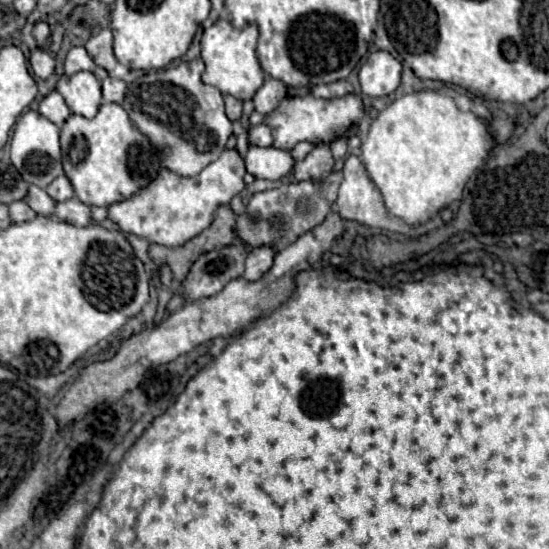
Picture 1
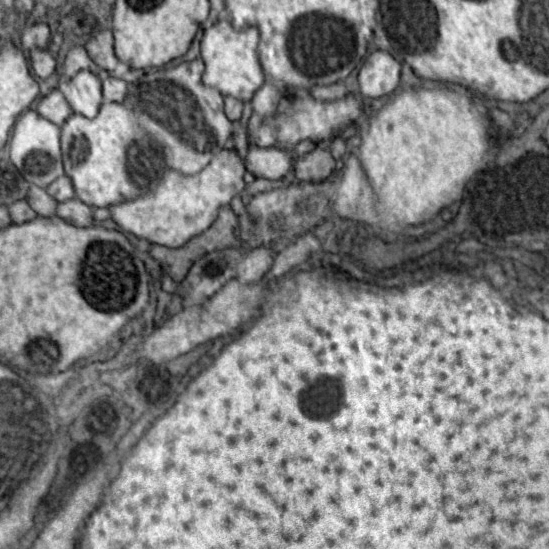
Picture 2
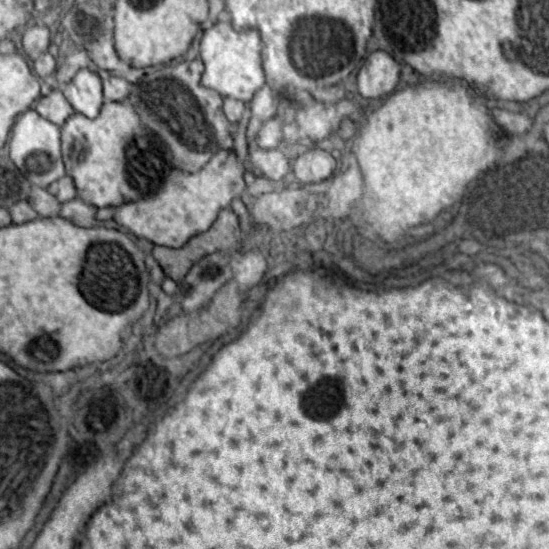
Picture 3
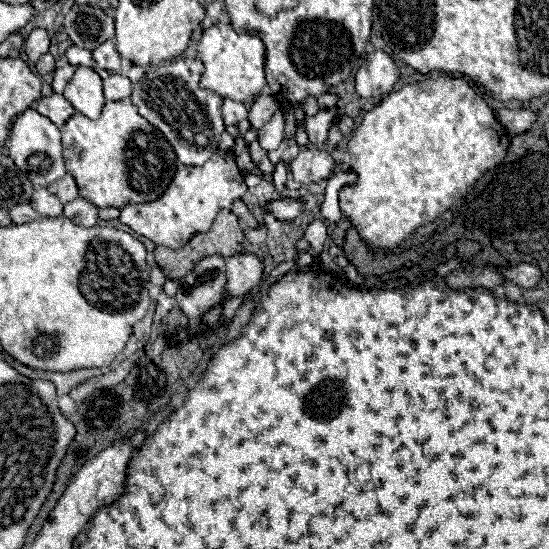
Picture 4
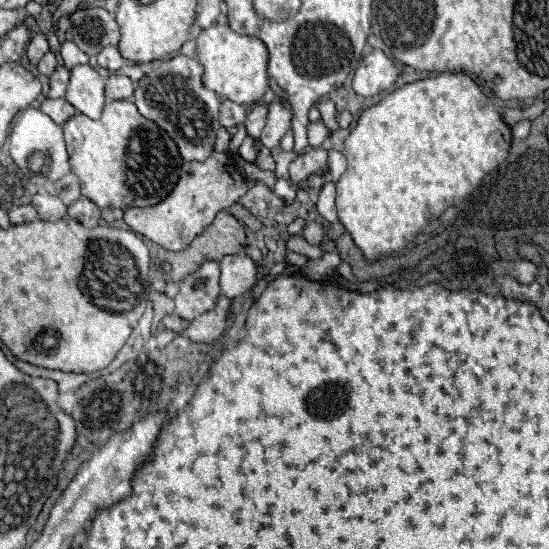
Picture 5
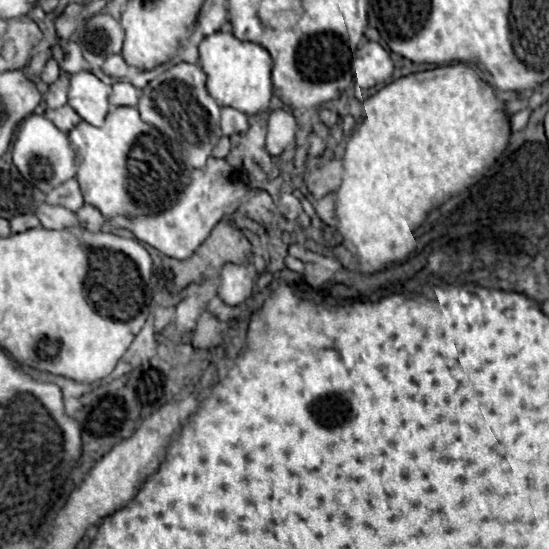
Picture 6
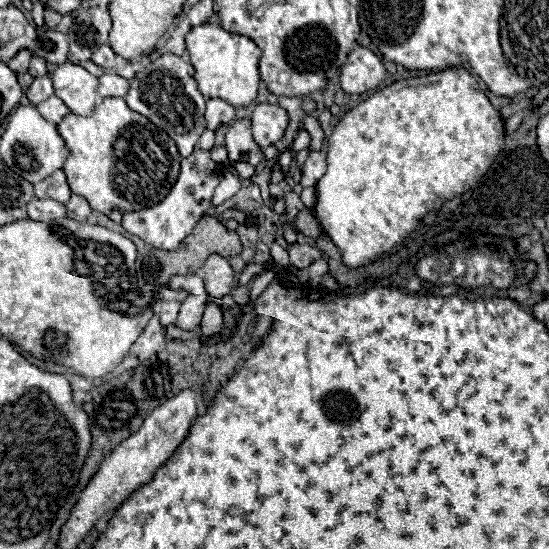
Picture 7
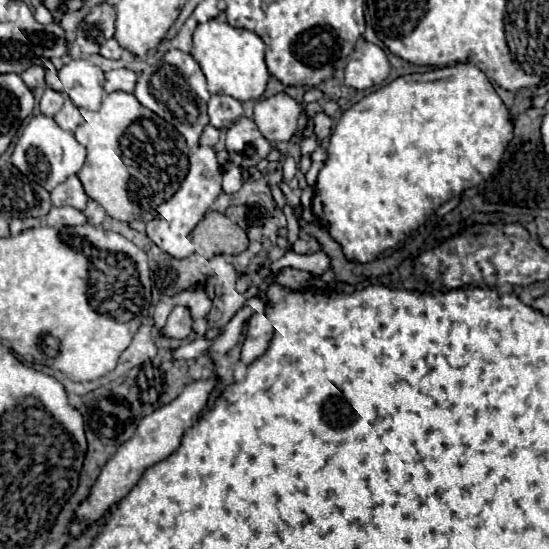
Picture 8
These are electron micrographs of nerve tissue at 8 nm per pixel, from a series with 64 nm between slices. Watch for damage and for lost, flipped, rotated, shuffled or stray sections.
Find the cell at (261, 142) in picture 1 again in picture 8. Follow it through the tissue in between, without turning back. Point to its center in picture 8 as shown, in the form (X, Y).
(278, 118)

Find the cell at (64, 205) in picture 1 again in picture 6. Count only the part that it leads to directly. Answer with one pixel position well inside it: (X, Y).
(92, 218)

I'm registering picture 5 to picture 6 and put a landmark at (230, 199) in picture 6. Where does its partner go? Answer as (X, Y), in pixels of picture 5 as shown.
(227, 192)

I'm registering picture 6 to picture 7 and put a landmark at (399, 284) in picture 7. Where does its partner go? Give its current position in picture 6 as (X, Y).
(412, 292)

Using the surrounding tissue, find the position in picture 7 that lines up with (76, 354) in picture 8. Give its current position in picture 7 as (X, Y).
(81, 349)

